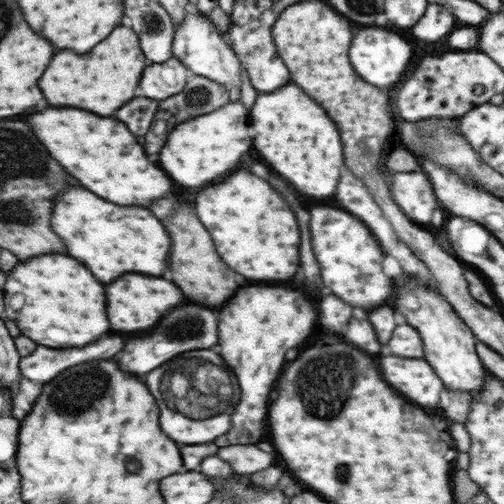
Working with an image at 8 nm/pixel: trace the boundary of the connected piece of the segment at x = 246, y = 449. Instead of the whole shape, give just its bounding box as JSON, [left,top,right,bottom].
[215,446,271,474]

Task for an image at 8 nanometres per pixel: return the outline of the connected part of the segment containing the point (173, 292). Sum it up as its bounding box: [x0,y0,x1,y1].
[107,276,185,332]

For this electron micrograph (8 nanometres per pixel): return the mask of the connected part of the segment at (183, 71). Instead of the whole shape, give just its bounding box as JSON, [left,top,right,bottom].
[139,56,189,100]

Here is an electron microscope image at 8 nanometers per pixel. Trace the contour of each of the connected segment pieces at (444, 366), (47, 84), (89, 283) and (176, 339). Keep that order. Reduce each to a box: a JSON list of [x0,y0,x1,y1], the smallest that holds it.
[[395,278,486,395],[39,26,145,116],[5,254,109,348],[115,304,217,376]]

